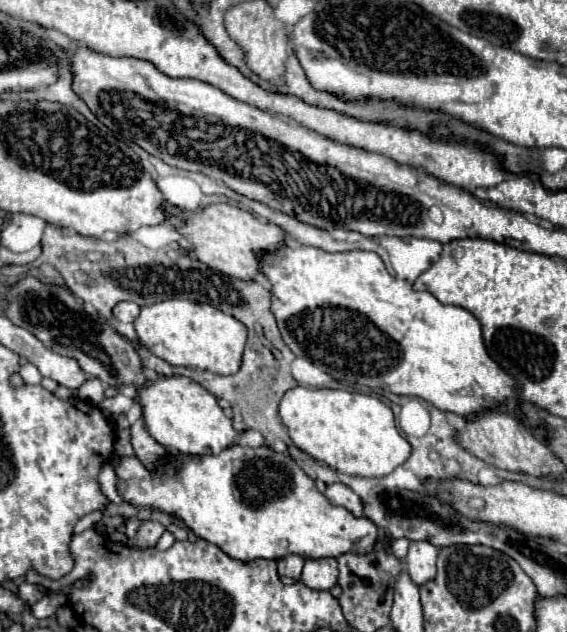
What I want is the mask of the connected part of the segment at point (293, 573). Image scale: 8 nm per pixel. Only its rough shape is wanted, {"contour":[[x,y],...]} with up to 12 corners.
{"contour":[[302,556],[278,560],[278,574],[300,580]]}

